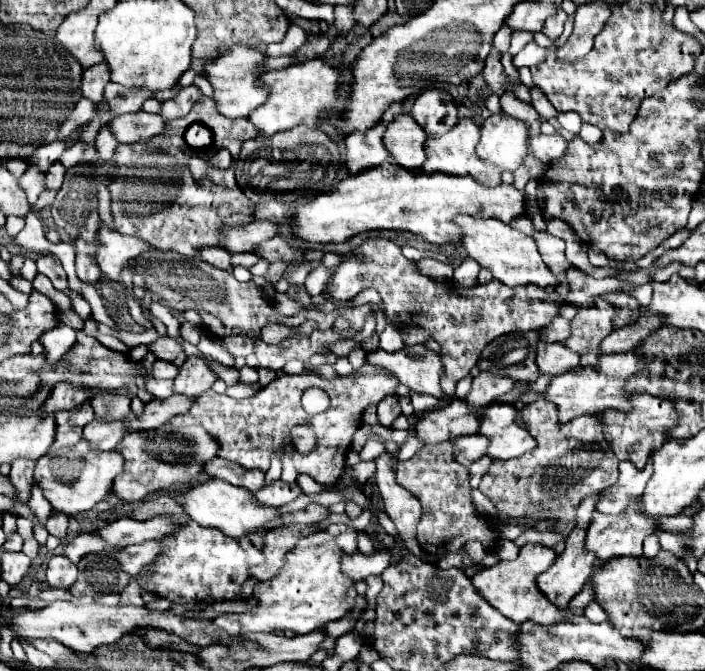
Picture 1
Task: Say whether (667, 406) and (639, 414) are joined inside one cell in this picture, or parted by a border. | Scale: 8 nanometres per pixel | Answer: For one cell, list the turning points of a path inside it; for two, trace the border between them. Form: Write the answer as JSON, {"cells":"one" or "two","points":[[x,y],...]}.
{"cells":"one","points":[[659,413]]}

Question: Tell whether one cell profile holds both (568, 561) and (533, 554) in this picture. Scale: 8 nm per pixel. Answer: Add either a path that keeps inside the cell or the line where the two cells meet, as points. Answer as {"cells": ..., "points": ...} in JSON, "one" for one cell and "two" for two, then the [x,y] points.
{"cells":"two","points":[[557,555],[554,564],[551,564],[550,568],[539,574],[535,578],[535,582],[538,589],[557,607],[557,610],[569,608]]}

